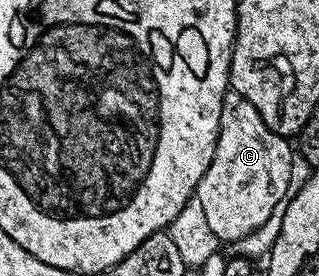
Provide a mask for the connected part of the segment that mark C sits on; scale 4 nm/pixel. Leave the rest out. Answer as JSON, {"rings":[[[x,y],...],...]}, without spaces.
{"rings":[[[228,91],[222,102],[222,118],[214,158],[196,187],[195,200],[202,202],[210,230],[221,242],[235,242],[258,230],[276,208],[285,203],[290,186],[290,166],[294,155],[287,139],[262,122],[262,114],[242,98]]]}

